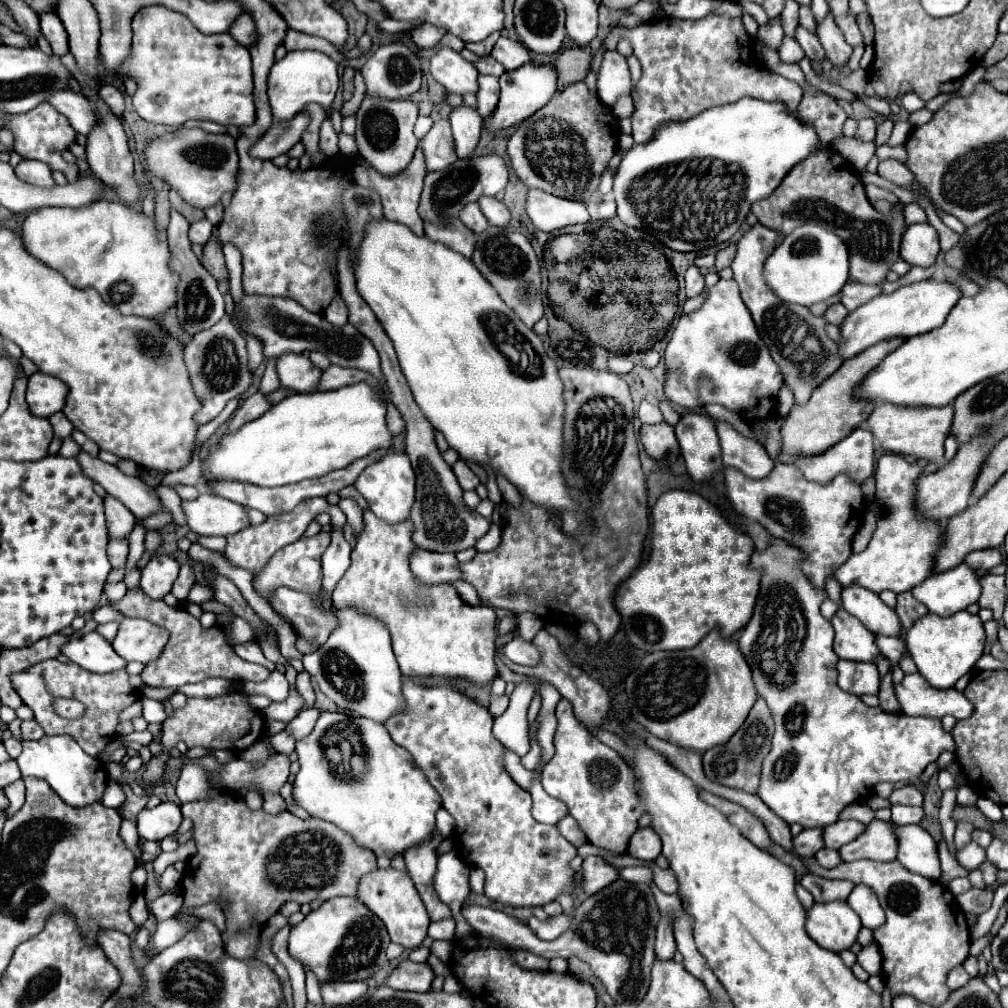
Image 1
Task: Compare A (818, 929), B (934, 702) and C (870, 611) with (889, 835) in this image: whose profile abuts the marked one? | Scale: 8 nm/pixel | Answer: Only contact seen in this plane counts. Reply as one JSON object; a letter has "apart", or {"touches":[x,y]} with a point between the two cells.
{"A":"apart","B":"apart","C":"apart"}

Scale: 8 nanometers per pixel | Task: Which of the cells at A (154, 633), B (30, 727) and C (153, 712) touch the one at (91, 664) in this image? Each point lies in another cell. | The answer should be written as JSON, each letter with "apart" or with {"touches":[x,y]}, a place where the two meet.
{"A":{"touches":[118,653]},"B":"apart","C":"apart"}

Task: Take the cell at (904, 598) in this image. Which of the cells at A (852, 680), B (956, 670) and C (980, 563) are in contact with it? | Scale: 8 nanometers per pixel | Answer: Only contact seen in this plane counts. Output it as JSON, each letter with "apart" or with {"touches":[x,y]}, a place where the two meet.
{"A":"apart","B":{"touches":[917,619]},"C":"apart"}

